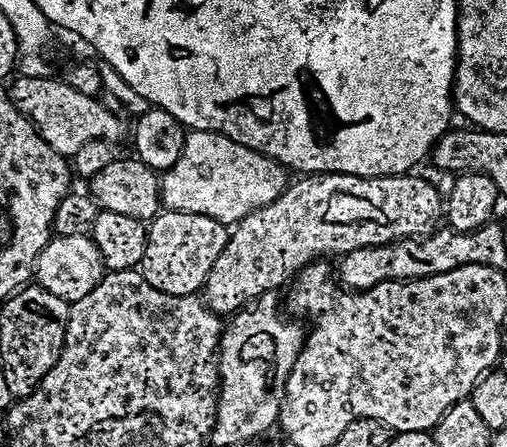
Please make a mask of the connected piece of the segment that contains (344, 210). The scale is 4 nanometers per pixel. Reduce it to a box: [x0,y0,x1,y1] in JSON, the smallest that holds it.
[203,172,443,316]

